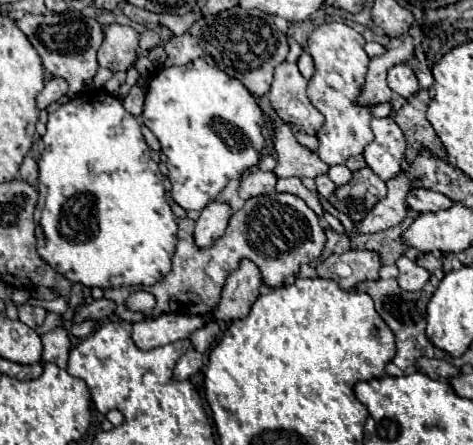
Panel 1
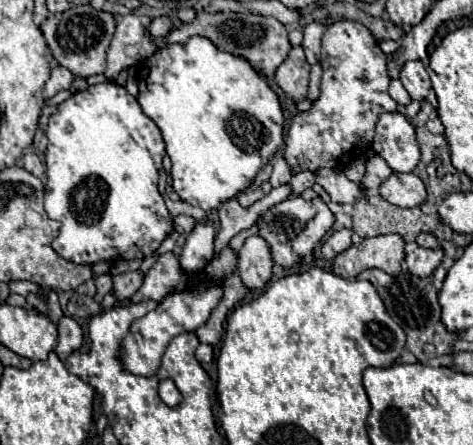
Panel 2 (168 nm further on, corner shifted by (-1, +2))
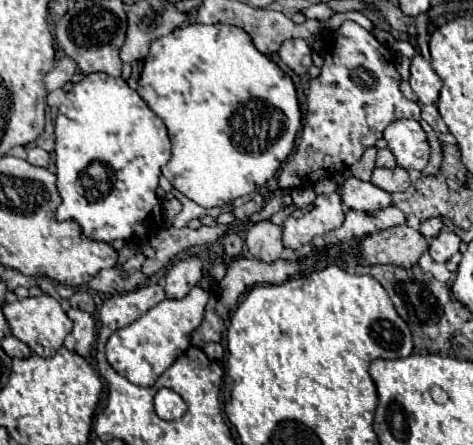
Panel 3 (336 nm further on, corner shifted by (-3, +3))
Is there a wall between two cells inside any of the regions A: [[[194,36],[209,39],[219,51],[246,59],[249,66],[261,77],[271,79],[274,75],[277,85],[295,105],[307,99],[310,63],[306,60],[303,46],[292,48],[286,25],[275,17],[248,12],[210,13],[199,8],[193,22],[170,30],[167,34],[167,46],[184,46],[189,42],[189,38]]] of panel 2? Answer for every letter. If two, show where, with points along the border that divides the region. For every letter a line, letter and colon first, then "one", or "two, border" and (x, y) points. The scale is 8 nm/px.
A: two, border (292, 48), (276, 67), (274, 74)

